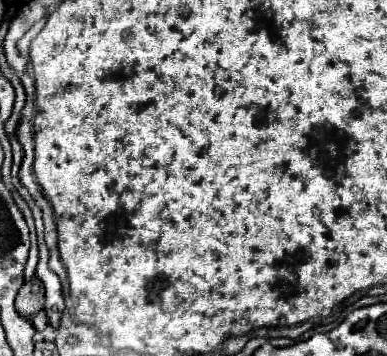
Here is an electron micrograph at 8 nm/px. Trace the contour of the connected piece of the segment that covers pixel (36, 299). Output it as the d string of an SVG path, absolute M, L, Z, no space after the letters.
M35 276L29 282L25 282L17 294L17 312L21 312L21 316L25 318L33 318L41 308L43 308L43 296L45 296L45 288L41 284L41 280Z

